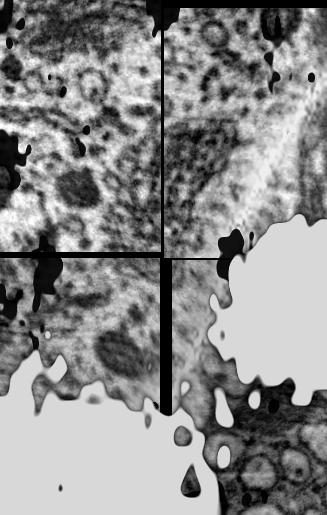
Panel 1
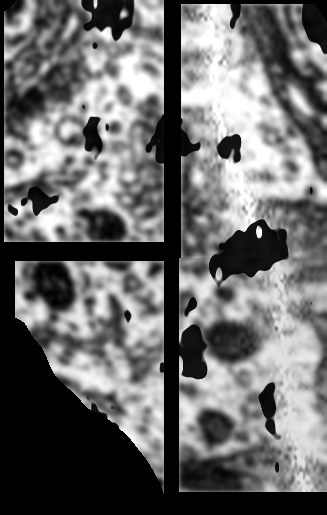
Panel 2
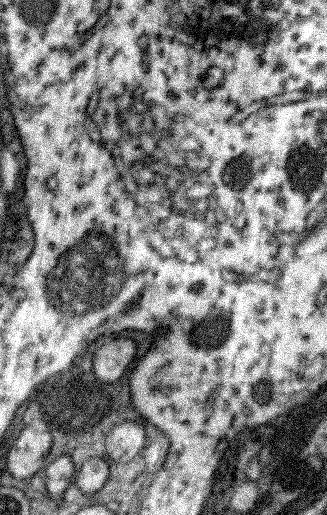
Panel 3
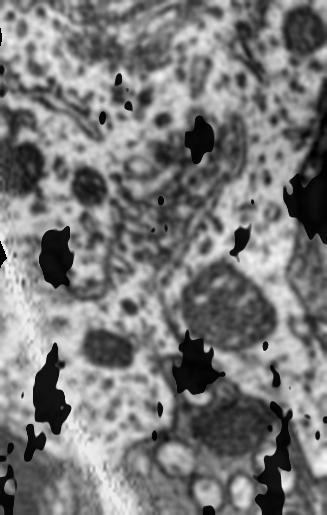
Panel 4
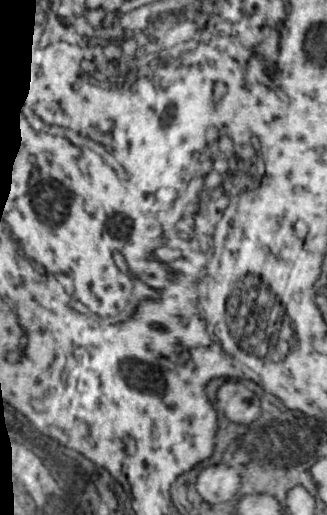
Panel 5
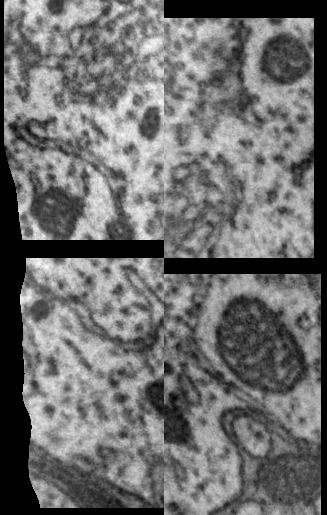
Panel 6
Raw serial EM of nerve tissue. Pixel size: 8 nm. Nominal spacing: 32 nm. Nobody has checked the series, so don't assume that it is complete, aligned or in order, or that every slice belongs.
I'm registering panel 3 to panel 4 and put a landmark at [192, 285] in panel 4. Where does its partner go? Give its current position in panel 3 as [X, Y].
[120, 250]

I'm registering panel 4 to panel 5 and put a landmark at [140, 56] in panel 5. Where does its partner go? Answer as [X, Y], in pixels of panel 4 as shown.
[120, 45]

